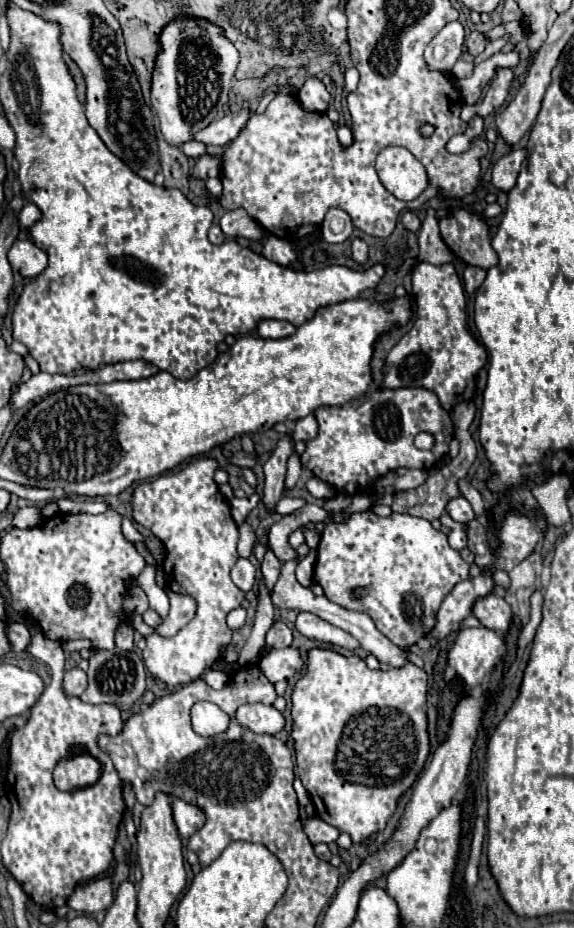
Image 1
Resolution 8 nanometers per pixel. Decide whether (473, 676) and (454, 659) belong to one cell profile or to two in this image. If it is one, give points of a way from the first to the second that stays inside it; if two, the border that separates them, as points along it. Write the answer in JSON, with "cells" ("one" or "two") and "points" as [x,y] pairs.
{"cells":"one","points":[[471,676]]}

